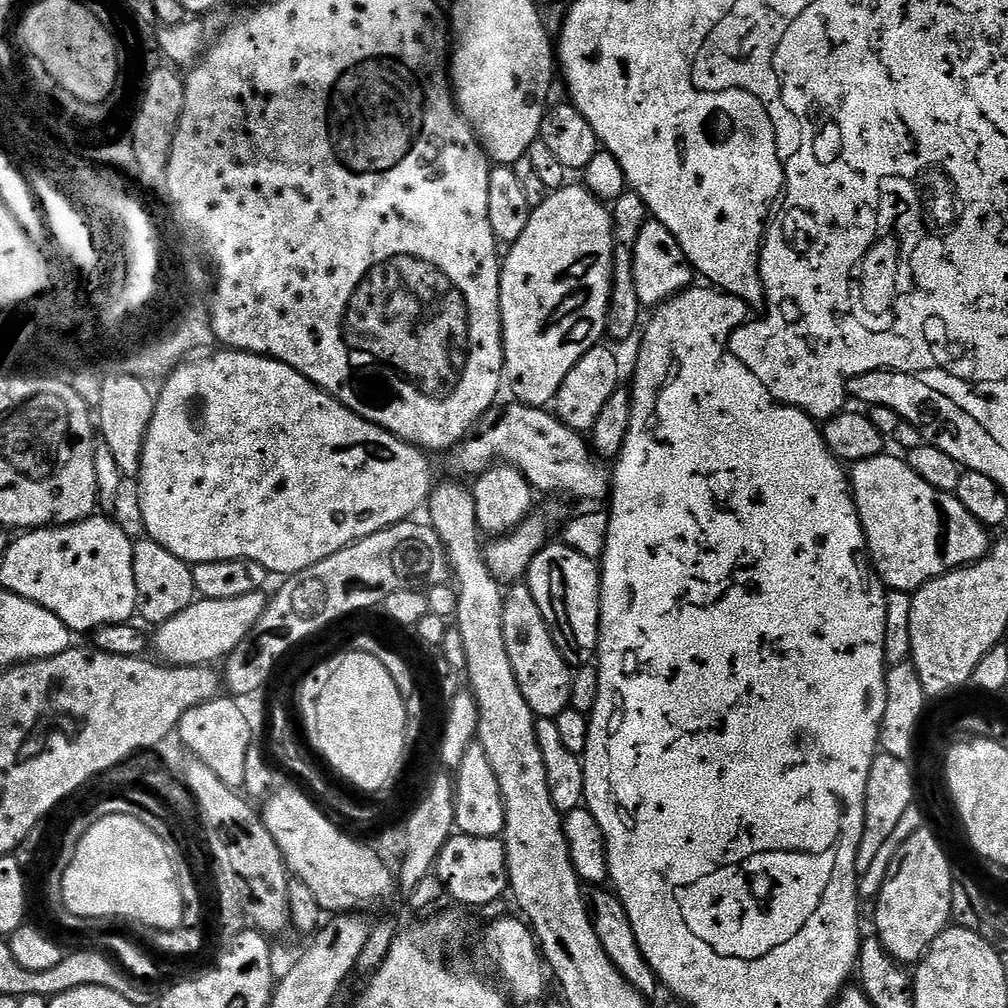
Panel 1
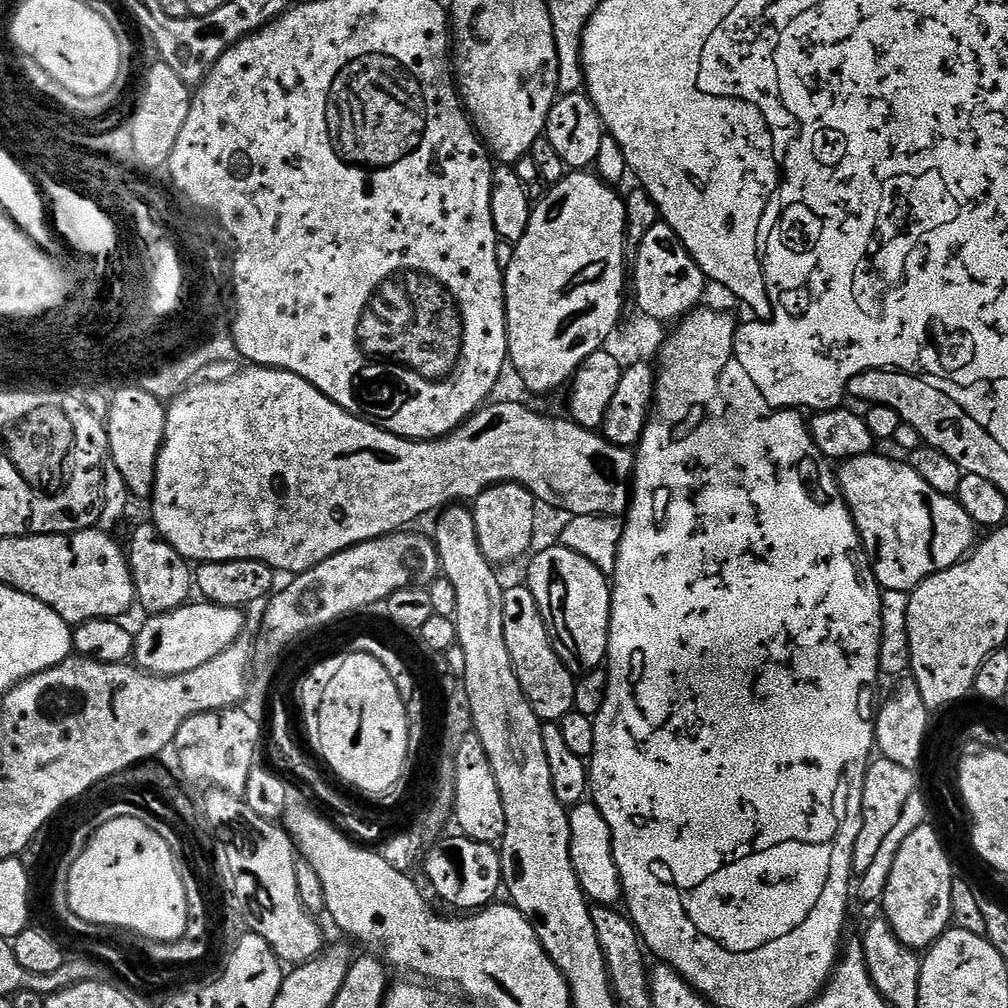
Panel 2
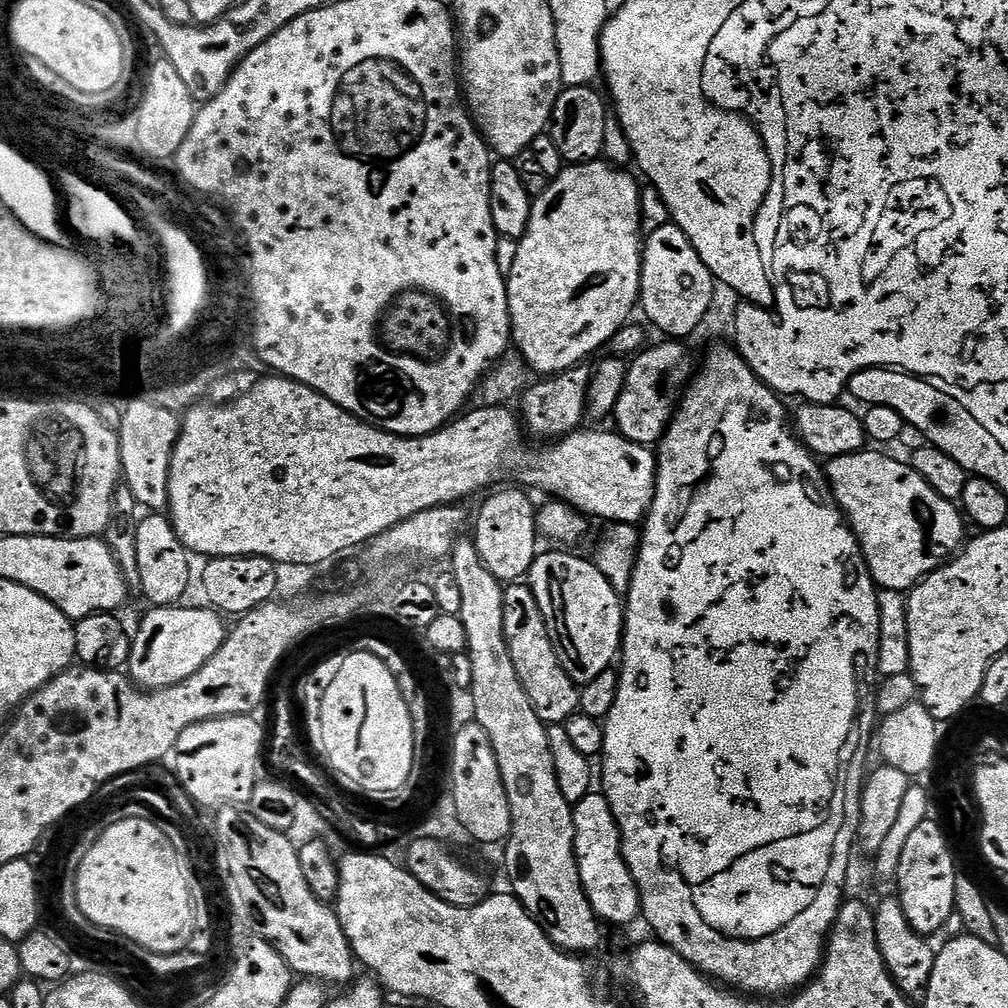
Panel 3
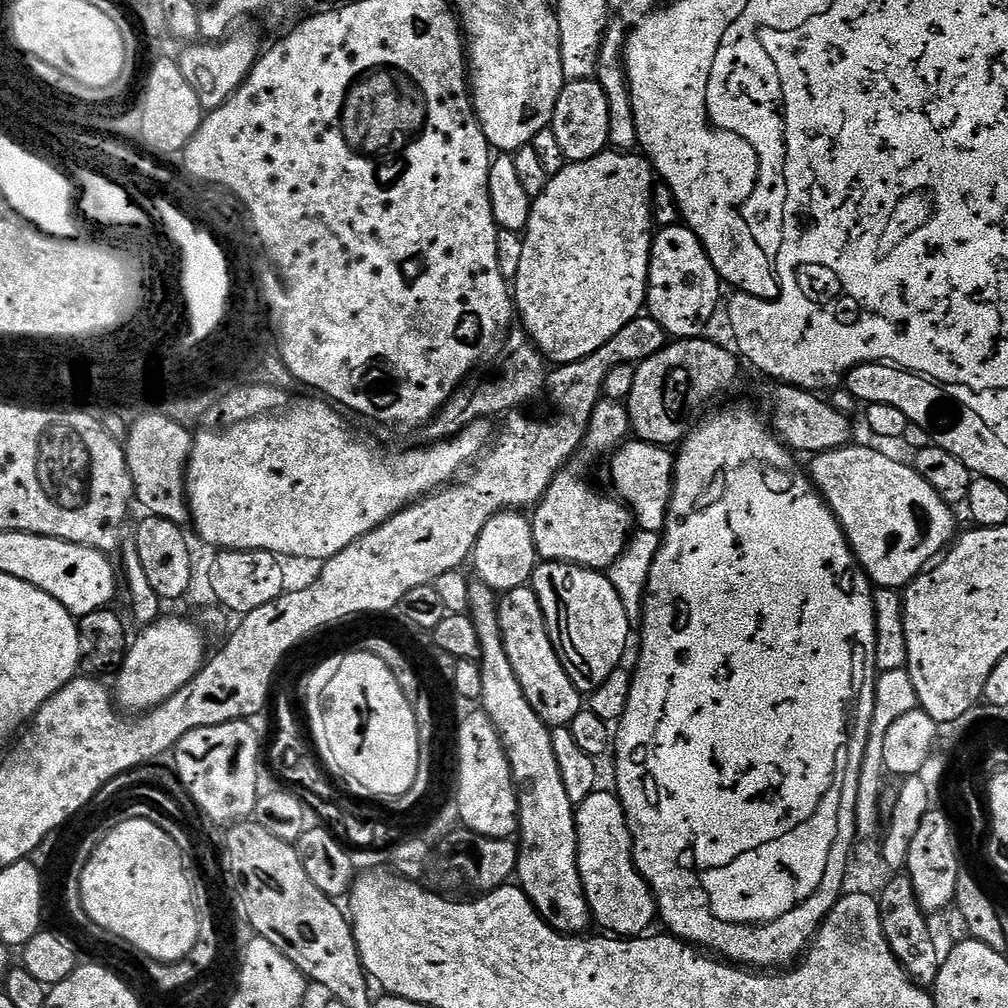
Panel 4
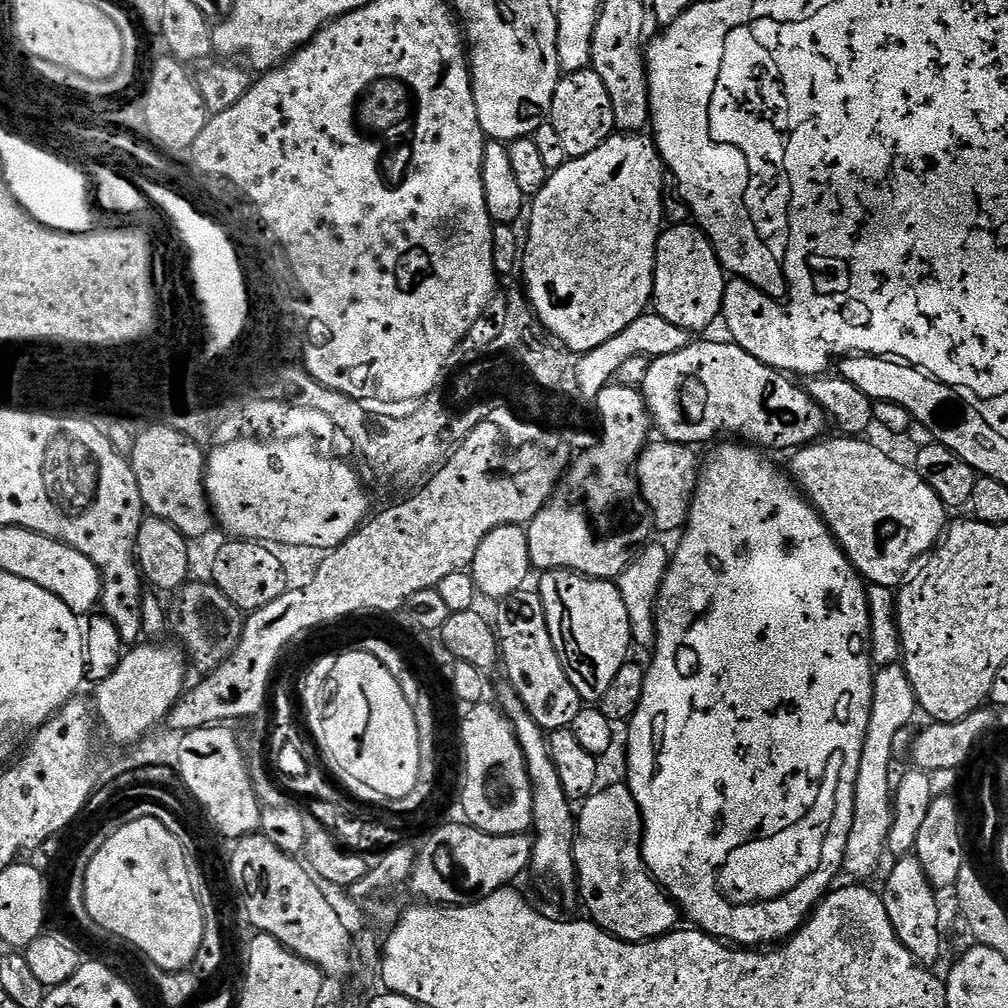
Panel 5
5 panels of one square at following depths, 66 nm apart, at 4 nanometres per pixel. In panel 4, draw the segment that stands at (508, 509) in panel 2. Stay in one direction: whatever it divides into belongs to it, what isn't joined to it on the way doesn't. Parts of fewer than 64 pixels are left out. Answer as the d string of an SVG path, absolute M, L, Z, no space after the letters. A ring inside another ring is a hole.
M520 510L494 514L490 522L482 526L482 534L478 534L478 542L470 557L470 564L476 567L475 575L498 594L525 587L531 581L537 563L532 521Z

